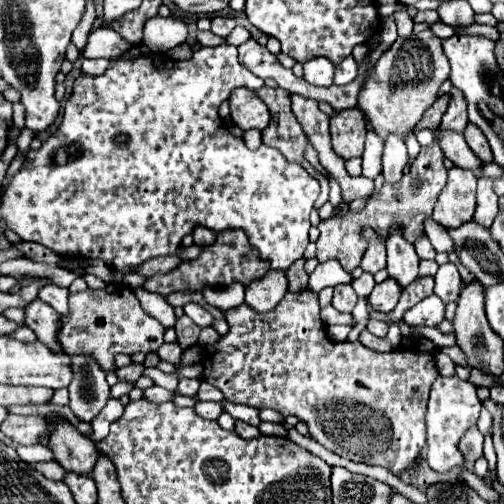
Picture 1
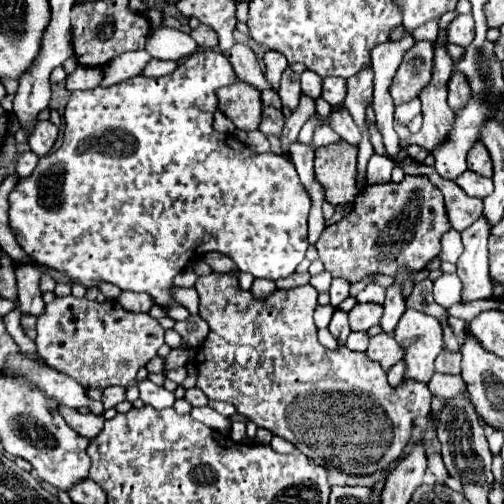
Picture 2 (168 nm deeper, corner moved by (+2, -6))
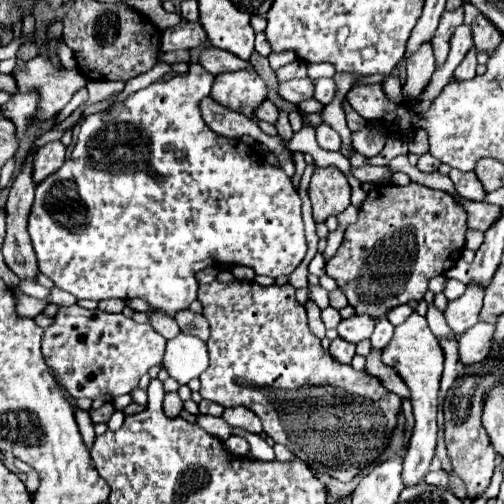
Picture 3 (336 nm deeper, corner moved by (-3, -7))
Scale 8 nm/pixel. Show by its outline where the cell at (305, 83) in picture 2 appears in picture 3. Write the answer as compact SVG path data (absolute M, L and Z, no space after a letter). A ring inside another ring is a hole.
M304 78L304 80L290 80L280 84L280 96L292 104L300 104L308 98L314 96L314 88L312 88L312 80Z

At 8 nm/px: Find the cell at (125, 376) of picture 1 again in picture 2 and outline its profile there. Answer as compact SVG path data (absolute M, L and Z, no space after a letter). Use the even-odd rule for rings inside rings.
M107 387L107 391L103 391L101 403L103 403L105 409L111 409L117 403L121 403L123 399L125 399L125 389L121 389L121 387Z

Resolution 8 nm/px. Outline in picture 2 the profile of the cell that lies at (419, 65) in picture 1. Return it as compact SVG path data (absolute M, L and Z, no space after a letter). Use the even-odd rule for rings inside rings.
M419 41L403 59L395 83L391 85L391 95L395 105L401 105L419 95L419 91L429 83L433 67L433 43Z

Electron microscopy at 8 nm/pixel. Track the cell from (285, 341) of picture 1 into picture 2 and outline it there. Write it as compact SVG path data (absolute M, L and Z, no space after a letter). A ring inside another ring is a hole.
M211 273L207 277L199 277L195 283L195 291L199 293L201 305L199 305L199 315L209 323L209 335L205 339L205 343L197 349L197 387L213 401L227 401L233 403L237 407L237 411L241 415L245 415L249 421L257 423L257 427L271 431L277 437L287 439L289 443L293 443L305 457L313 459L315 463L319 463L325 469L339 469L345 471L347 475L369 475L375 473L377 469L387 469L391 463L395 463L405 445L411 439L411 429L413 429L413 419L419 415L427 415L431 411L431 391L427 389L427 385L423 383L415 383L415 381L405 381L401 383L397 389L393 389L387 383L387 375L383 375L383 369L379 369L379 363L371 363L367 359L365 353L355 353L349 351L347 347L337 347L337 349L325 349L321 347L321 343L317 341L317 327L313 323L313 311L317 307L317 291L307 283L295 289L275 289L271 295L257 299L251 291L245 291L239 287L237 277L235 275L221 275L221 273Z

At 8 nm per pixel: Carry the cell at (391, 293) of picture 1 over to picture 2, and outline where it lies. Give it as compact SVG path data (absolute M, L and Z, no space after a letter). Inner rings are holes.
M359 303L349 311L349 327L351 331L367 331L377 325L383 315L383 307L375 303Z

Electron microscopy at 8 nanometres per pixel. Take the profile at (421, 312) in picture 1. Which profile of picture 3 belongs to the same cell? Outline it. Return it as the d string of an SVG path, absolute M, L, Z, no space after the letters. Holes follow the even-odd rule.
M412 312L402 324L396 326L394 336L390 344L384 348L382 360L390 364L406 382L410 388L410 400L412 400L412 412L414 412L414 430L410 438L410 446L404 456L404 468L402 468L402 480L406 486L420 484L432 464L434 458L434 448L436 448L436 396L438 396L438 386L440 386L440 376L442 376L442 366L444 366L444 350L438 342L438 338L430 332L430 326L426 322L426 316L420 316L418 312Z

